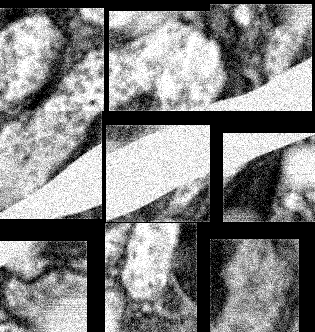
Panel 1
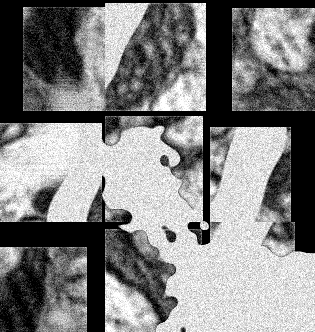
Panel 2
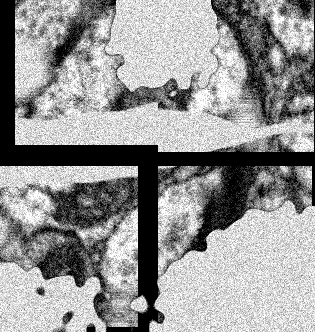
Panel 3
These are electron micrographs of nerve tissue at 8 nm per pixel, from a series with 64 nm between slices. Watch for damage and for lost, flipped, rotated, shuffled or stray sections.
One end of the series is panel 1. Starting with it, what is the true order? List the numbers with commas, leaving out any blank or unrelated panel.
1, 2, 3

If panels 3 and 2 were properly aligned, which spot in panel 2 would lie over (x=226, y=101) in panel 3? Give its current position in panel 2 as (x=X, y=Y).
(x=9, y=265)

